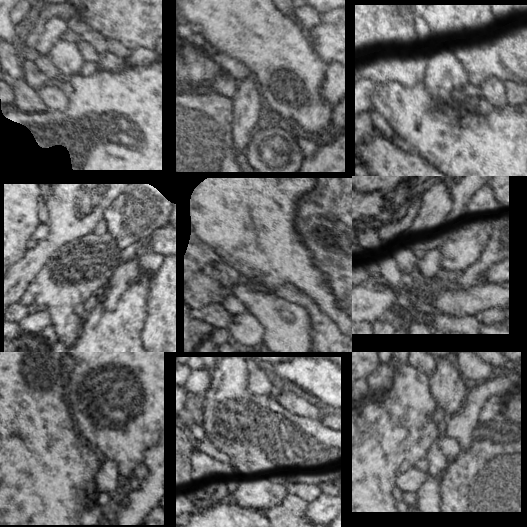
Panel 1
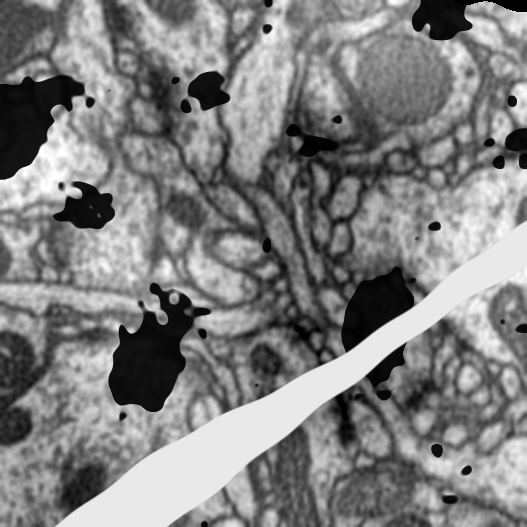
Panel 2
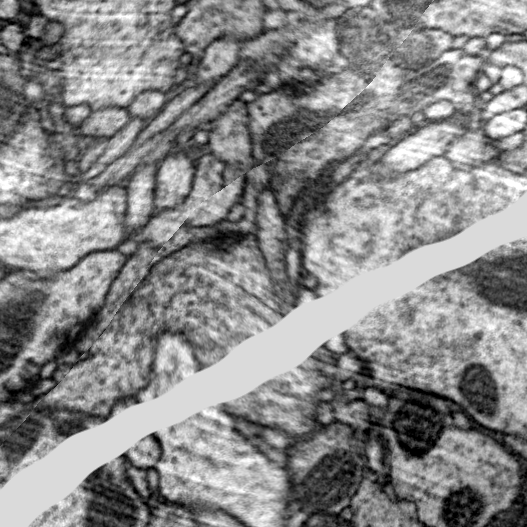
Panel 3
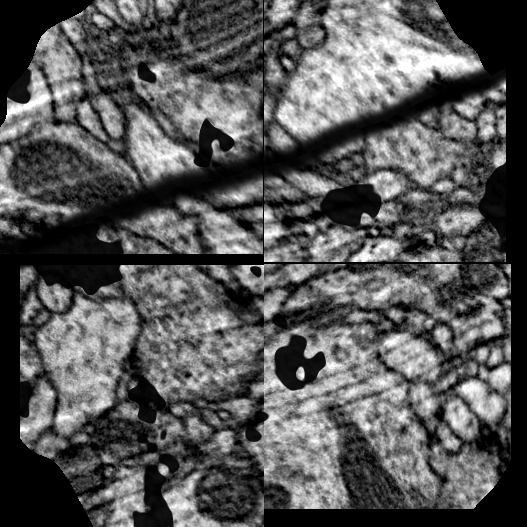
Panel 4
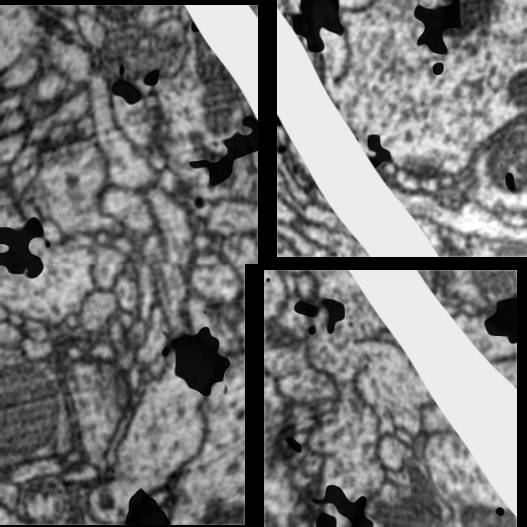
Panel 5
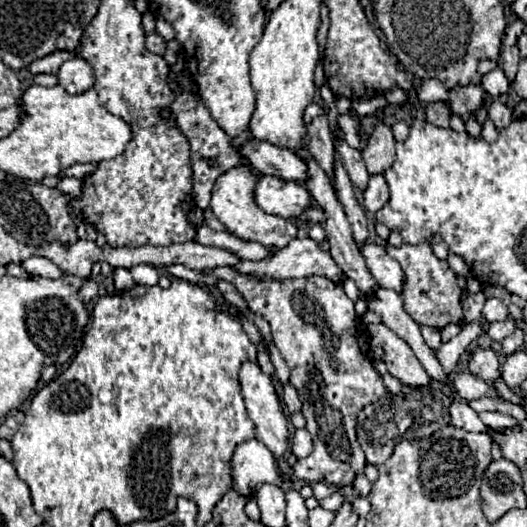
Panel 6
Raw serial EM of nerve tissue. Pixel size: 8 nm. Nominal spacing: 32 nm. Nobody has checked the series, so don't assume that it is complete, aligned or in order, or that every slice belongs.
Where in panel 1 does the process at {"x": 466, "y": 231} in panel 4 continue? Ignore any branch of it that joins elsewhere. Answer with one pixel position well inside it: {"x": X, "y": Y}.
{"x": 254, "y": 492}

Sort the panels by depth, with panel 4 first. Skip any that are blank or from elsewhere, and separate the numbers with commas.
4, 3, 6, 5, 2, 1

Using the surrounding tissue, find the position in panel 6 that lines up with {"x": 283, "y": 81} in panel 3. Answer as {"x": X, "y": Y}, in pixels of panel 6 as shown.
{"x": 368, "y": 326}

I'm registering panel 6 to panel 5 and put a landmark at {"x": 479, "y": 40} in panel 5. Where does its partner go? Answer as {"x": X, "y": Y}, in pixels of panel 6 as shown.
{"x": 132, "y": 434}

